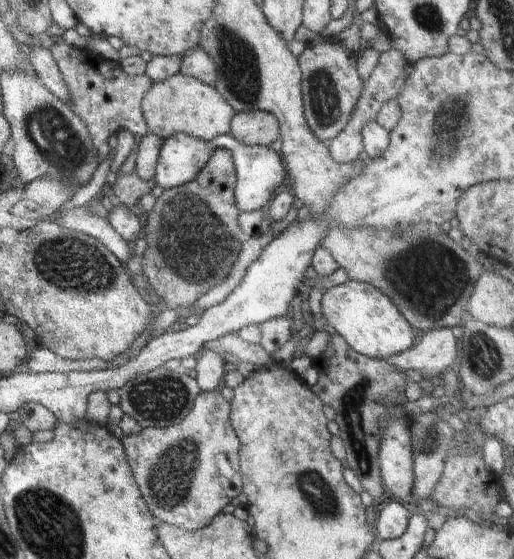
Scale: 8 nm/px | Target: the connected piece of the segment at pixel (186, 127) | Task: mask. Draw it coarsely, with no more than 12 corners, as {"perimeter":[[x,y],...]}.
{"perimeter":[[182,73],[151,83],[147,134],[211,141],[235,112],[214,86]]}

